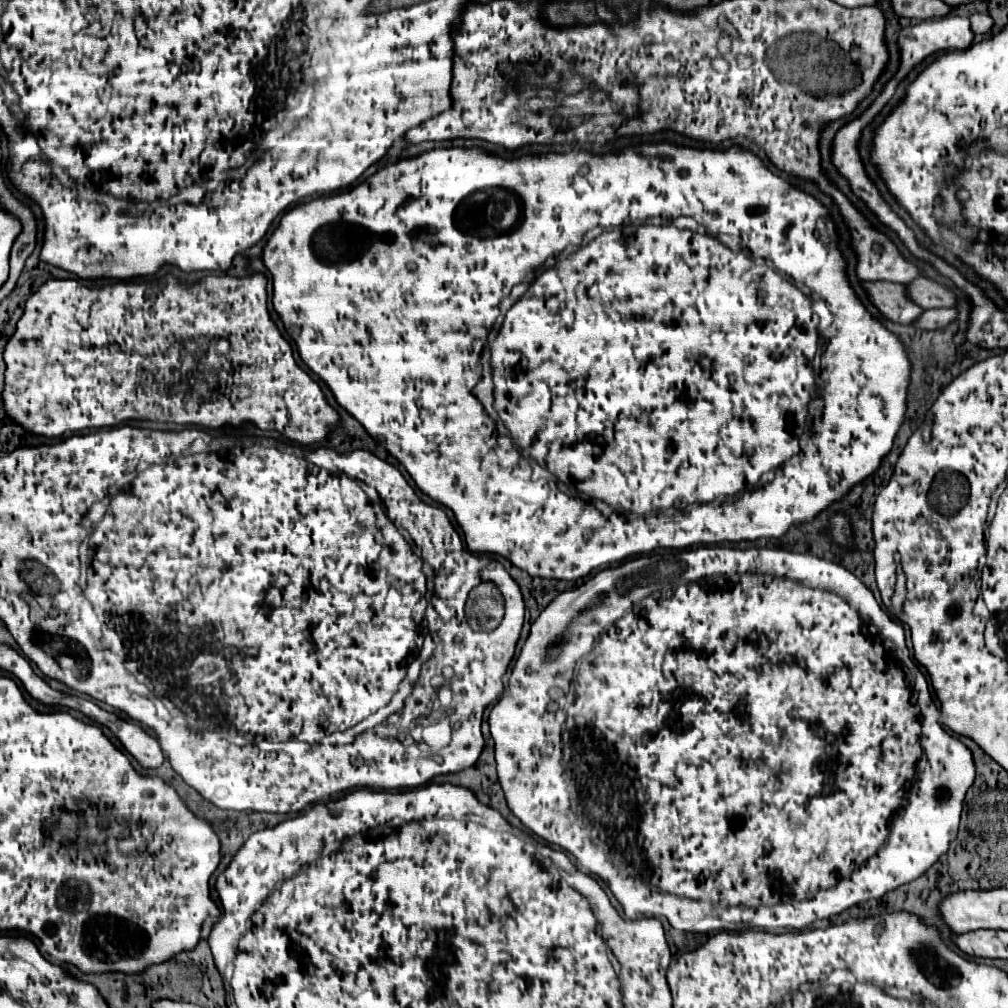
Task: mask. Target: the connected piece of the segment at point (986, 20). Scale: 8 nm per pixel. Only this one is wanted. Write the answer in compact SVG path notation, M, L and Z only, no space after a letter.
M974 14L974 16L970 18L970 22L972 22L972 30L974 30L976 34L982 34L982 36L990 36L990 34L992 34L994 20L992 20L990 16L986 16L986 14Z

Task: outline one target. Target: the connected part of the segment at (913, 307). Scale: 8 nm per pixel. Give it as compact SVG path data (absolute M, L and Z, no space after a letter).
M864 282L864 288L880 312L894 322L914 324L924 314L924 308L908 296L906 284Z

